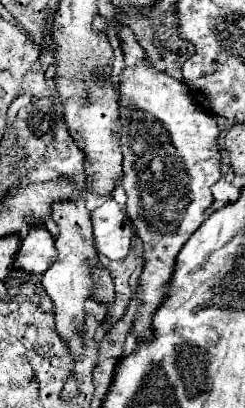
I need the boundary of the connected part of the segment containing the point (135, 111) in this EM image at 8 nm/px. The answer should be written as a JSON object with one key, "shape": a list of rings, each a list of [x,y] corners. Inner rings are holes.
{"shape":[[[118,21],[116,37],[120,39],[122,53],[124,53],[124,69],[118,75],[120,121],[122,121],[120,143],[122,143],[122,153],[124,153],[122,187],[126,189],[126,195],[128,195],[126,211],[132,219],[136,235],[142,239],[142,259],[144,259],[144,267],[138,279],[140,305],[134,315],[132,329],[138,341],[150,341],[154,335],[152,313],[156,313],[156,309],[168,295],[166,287],[172,281],[172,271],[176,267],[178,251],[204,221],[204,213],[214,201],[210,187],[222,177],[220,145],[218,145],[220,129],[216,125],[214,115],[206,113],[194,101],[194,97],[190,97],[190,89],[182,81],[176,81],[174,77],[160,73],[154,67],[146,67],[146,53],[136,41],[136,35],[132,33],[132,29],[128,29],[126,25]]]}

